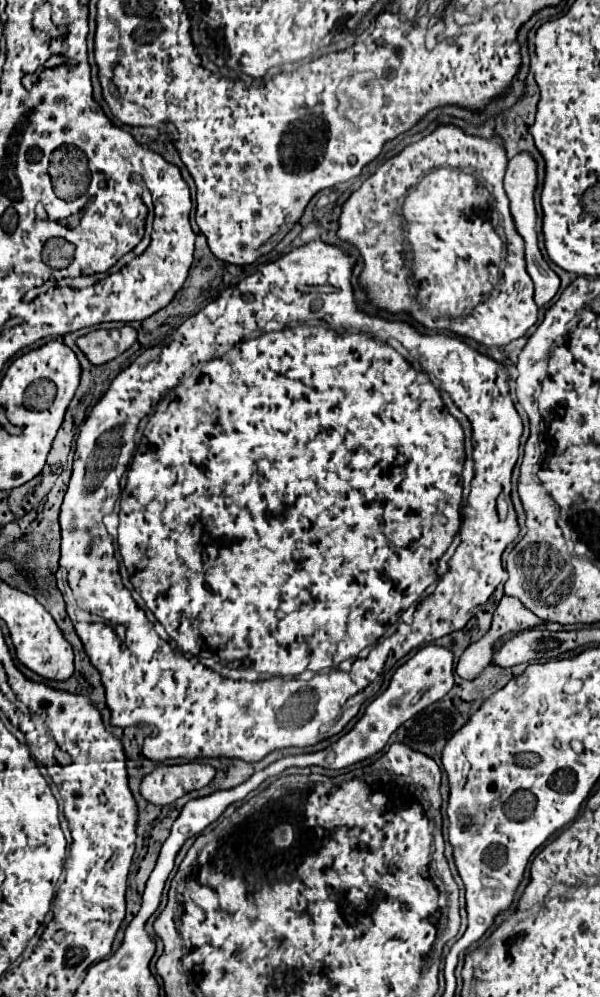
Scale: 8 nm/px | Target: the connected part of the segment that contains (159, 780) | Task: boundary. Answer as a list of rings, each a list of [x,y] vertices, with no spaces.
[[[203,761],[183,765],[161,765],[141,783],[141,795],[153,805],[169,805],[193,789],[211,783],[215,769]]]

